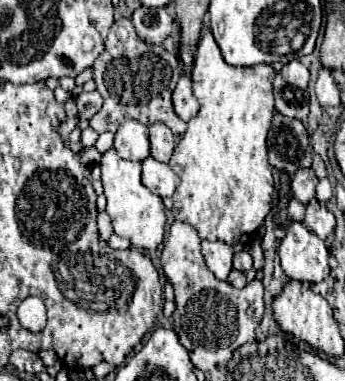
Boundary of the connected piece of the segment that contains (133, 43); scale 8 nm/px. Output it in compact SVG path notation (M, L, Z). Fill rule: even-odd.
M117 19L105 39L103 53L93 63L93 81L103 97L103 107L89 119L89 125L97 131L117 131L125 119L137 119L145 125L157 121L165 123L175 135L183 135L187 123L177 117L171 105L171 93L181 77L179 59L167 53L161 45L143 43L135 35L135 27L129 19Z

